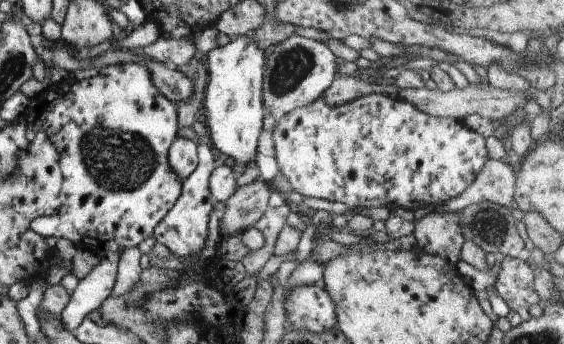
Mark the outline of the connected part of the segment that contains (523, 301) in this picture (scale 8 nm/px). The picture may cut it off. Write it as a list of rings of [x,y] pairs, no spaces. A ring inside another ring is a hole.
[[[504,256],[500,262],[494,287],[508,309],[518,313],[525,321],[529,319],[528,309],[539,301],[533,287],[534,271],[525,263],[523,256]]]

